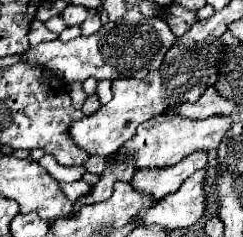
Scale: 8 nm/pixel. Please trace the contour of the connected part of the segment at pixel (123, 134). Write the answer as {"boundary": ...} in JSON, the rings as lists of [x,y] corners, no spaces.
{"boundary":[[[214,40],[212,46],[194,46],[192,50],[180,50],[180,46],[174,46],[164,56],[164,62],[160,70],[154,70],[142,80],[122,78],[114,80],[114,98],[100,106],[94,114],[88,114],[68,128],[68,138],[82,148],[88,156],[110,156],[114,154],[126,140],[130,140],[136,132],[136,128],[146,122],[152,116],[162,114],[168,106],[196,100],[212,82],[216,82],[216,58],[222,50],[222,40]]]}

